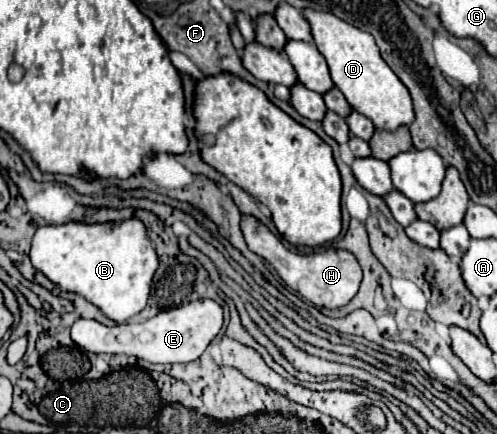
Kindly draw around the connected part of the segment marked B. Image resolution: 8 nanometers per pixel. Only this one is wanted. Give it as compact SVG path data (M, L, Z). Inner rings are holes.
M139 219L99 225L65 223L39 227L31 243L31 263L57 287L85 297L115 323L125 323L143 311L151 293L153 273L159 265L145 225Z

